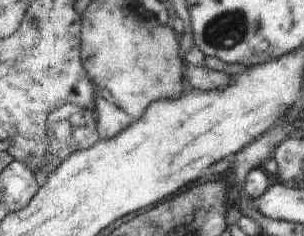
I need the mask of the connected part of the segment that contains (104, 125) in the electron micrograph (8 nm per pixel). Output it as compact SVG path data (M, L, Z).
M93 82L92 87L96 90L94 104L99 138L100 140L113 138L117 133L125 130L134 118L120 109L112 100L104 99Z

